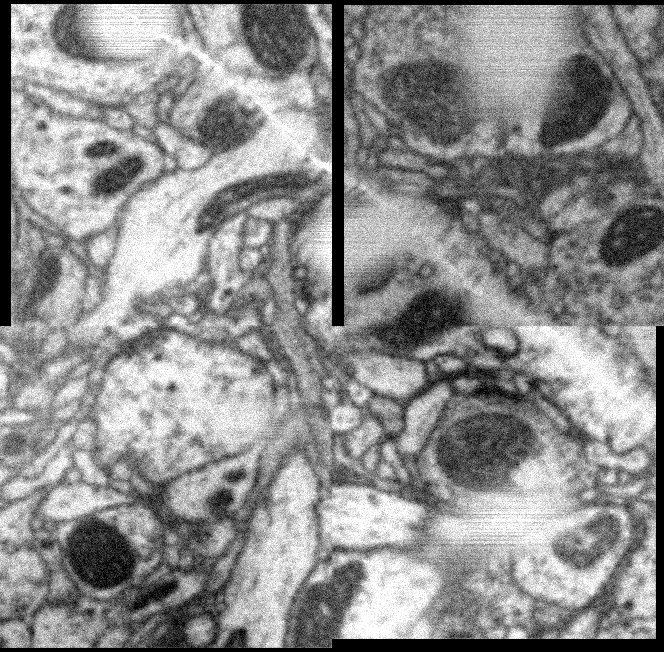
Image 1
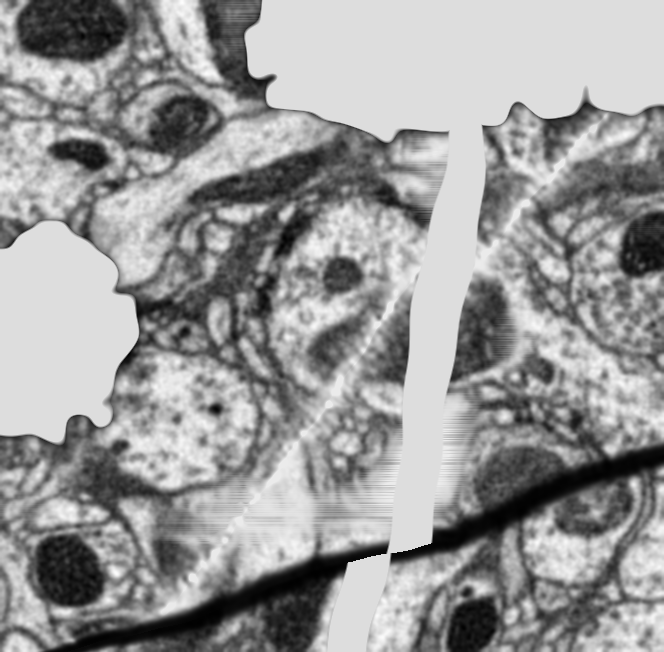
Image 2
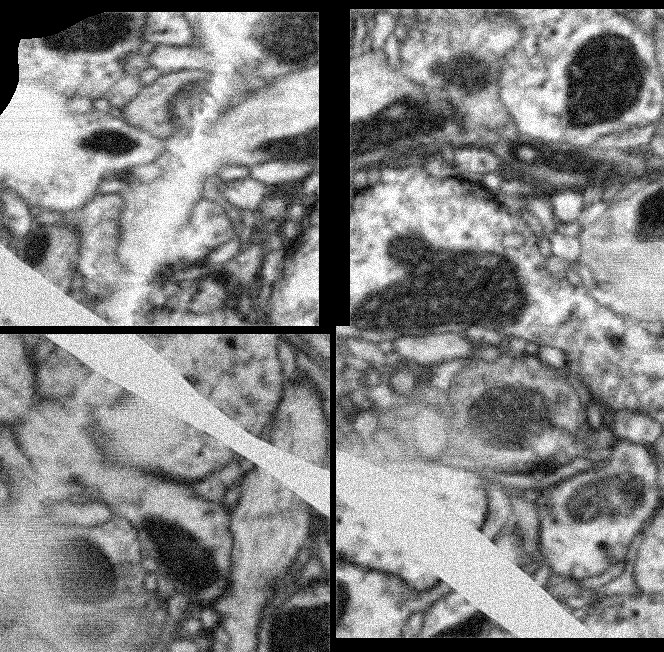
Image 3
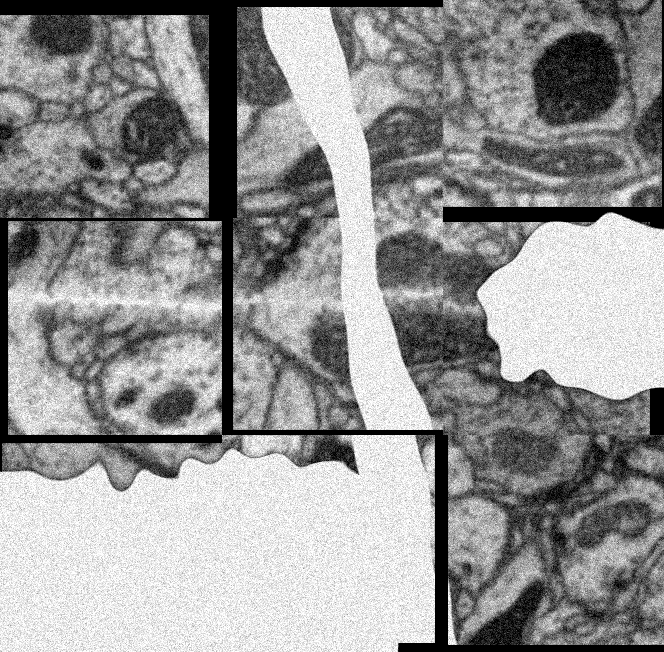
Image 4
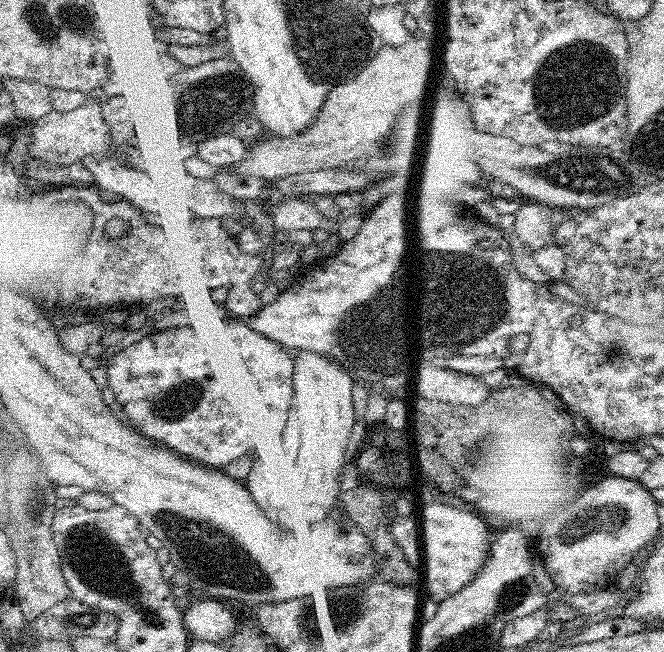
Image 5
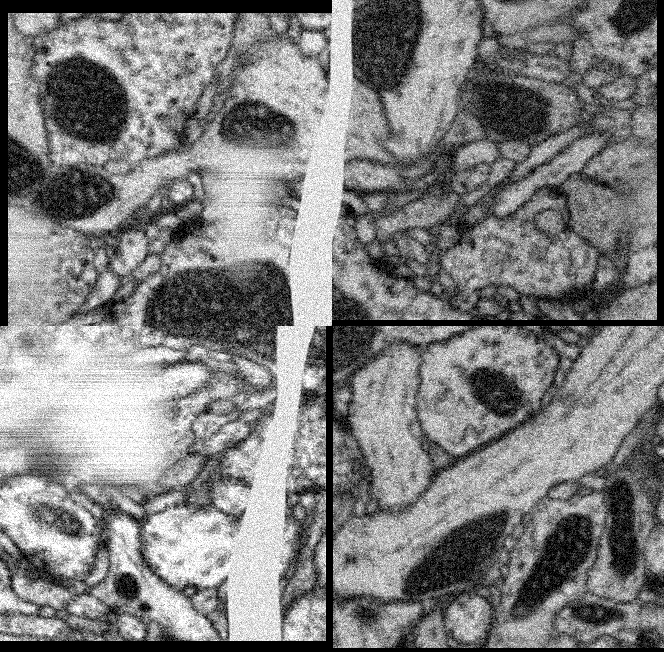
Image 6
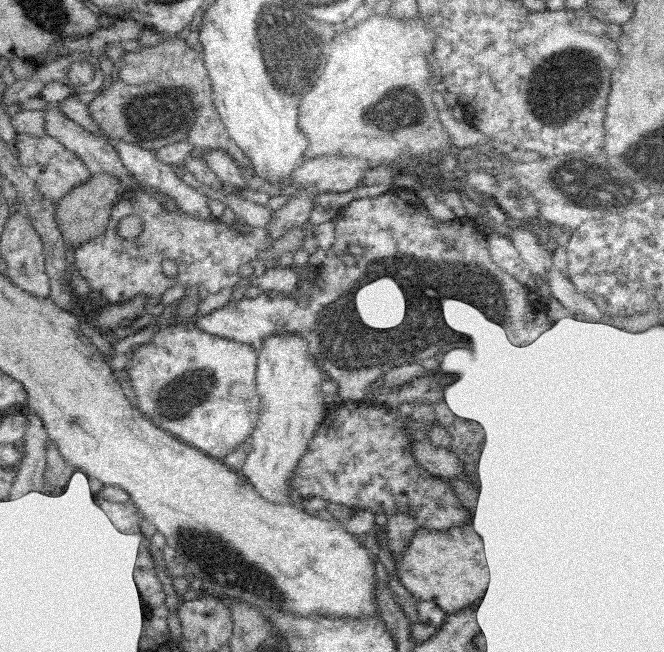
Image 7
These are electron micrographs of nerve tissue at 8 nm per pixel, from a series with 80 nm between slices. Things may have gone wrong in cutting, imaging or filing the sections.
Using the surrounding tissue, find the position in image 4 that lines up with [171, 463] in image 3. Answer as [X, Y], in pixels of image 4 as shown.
[166, 466]

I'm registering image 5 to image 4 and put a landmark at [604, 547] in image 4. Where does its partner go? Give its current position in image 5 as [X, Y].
[590, 548]

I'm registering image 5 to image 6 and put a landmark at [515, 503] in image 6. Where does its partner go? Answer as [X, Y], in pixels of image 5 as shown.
[154, 510]

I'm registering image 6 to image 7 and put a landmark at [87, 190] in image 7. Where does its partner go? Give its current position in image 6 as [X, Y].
[589, 186]

